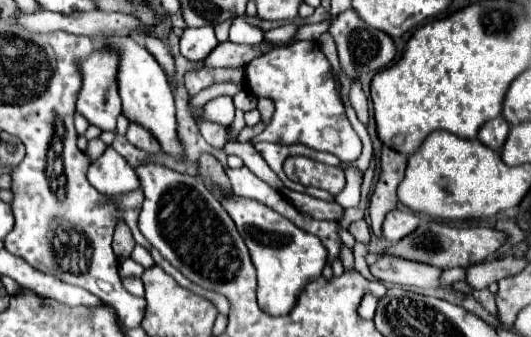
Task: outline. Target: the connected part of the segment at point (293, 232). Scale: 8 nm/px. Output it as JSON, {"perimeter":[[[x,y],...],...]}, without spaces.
{"perimeter":[[[221,191],[213,193],[221,201],[229,217],[235,221],[235,227],[251,253],[253,265],[257,269],[259,307],[269,315],[285,315],[295,305],[295,299],[299,297],[299,291],[305,287],[305,283],[321,275],[323,265],[327,261],[325,245],[315,235],[305,233],[303,229],[295,227],[289,219],[285,219],[283,215],[275,213],[271,207],[255,199],[239,195],[223,195]]]}

